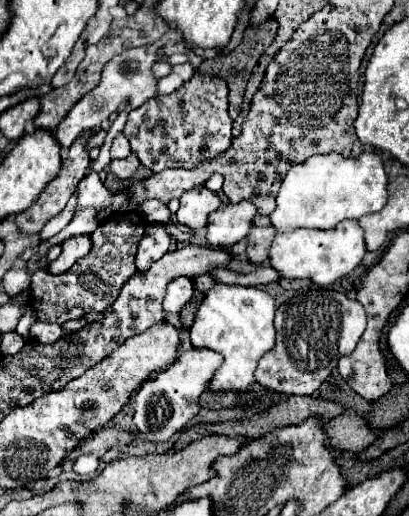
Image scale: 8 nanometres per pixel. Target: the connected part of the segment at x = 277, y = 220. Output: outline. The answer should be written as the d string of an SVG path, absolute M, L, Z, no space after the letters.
M336 152L310 156L306 162L292 166L276 196L276 210L270 222L276 232L290 232L296 228L334 228L342 220L358 220L364 214L374 214L384 208L388 178L378 152L362 152L356 158L344 158Z

